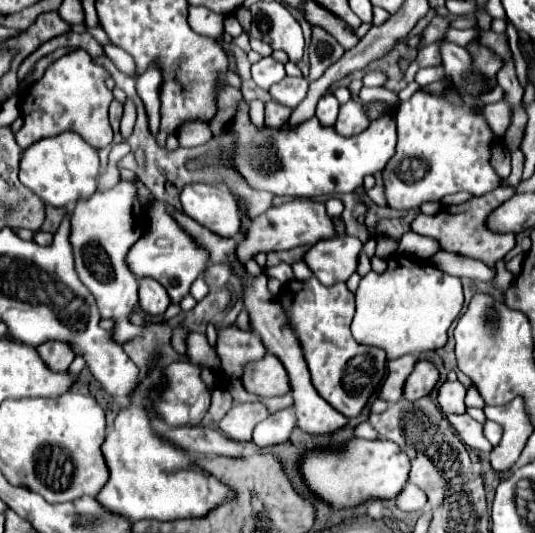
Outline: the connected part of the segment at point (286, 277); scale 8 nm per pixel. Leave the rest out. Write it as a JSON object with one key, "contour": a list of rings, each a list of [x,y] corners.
{"contour":[[[280,263],[280,265],[276,265],[276,267],[272,267],[272,269],[268,269],[266,271],[270,277],[276,277],[280,283],[286,283],[286,281],[290,281],[290,279],[294,279],[294,273],[292,273],[292,267],[290,265],[286,265],[286,263]]]}

